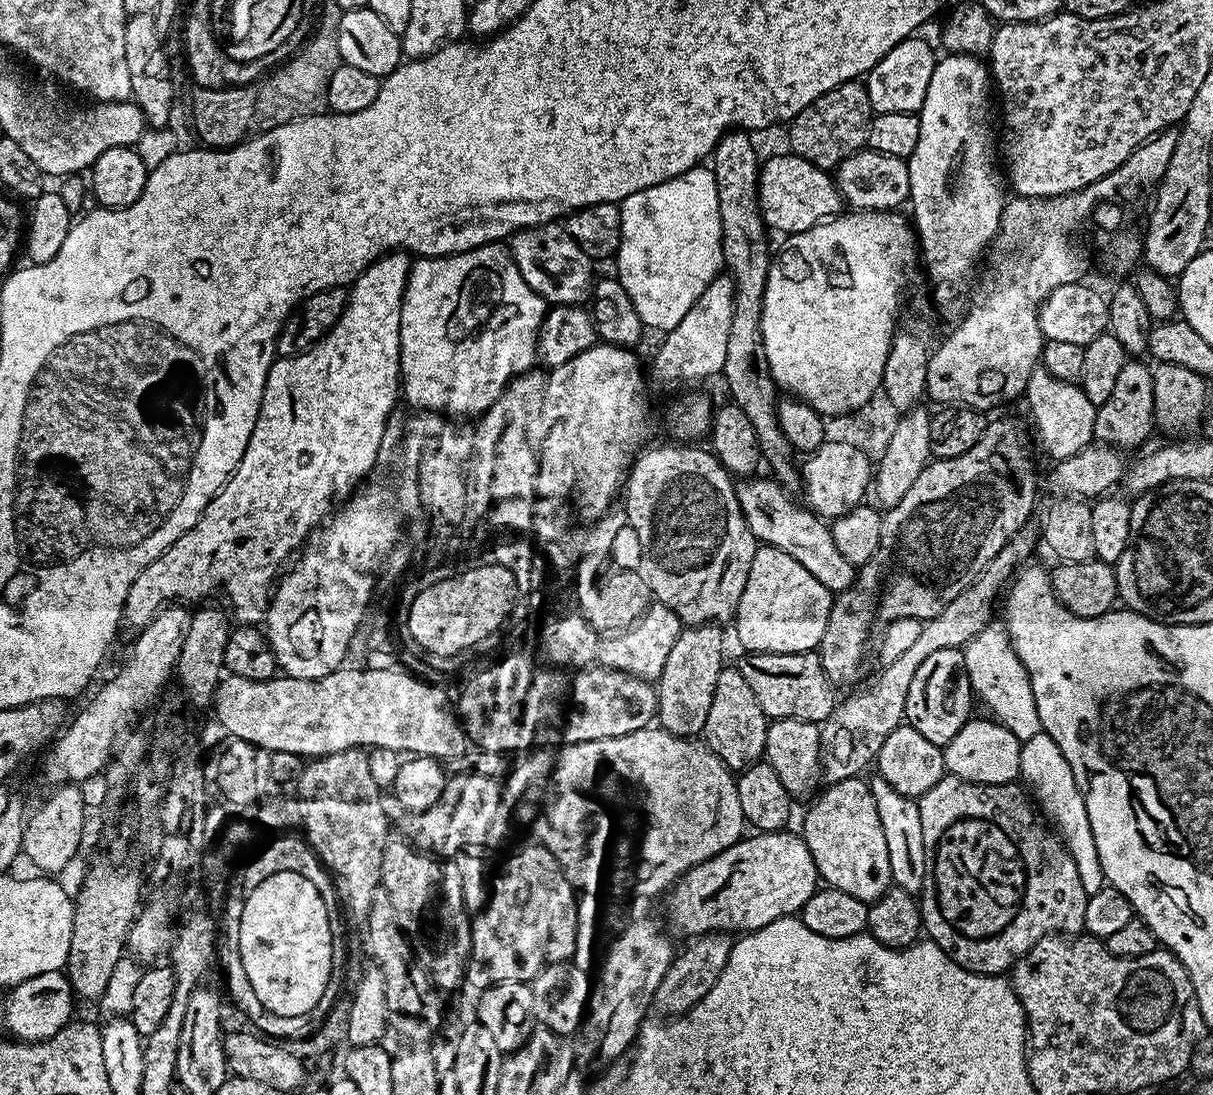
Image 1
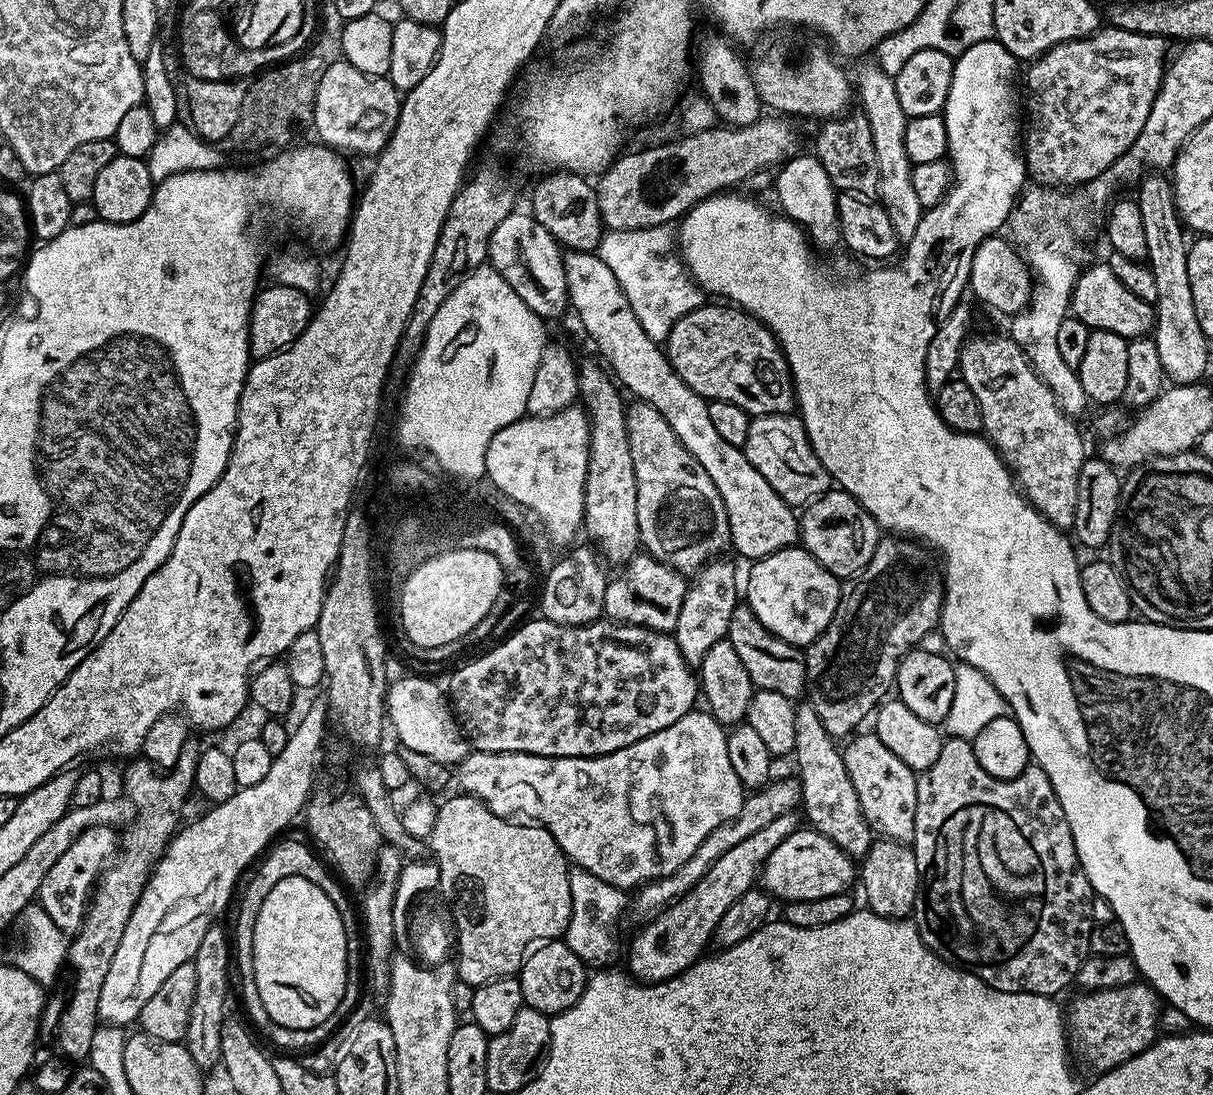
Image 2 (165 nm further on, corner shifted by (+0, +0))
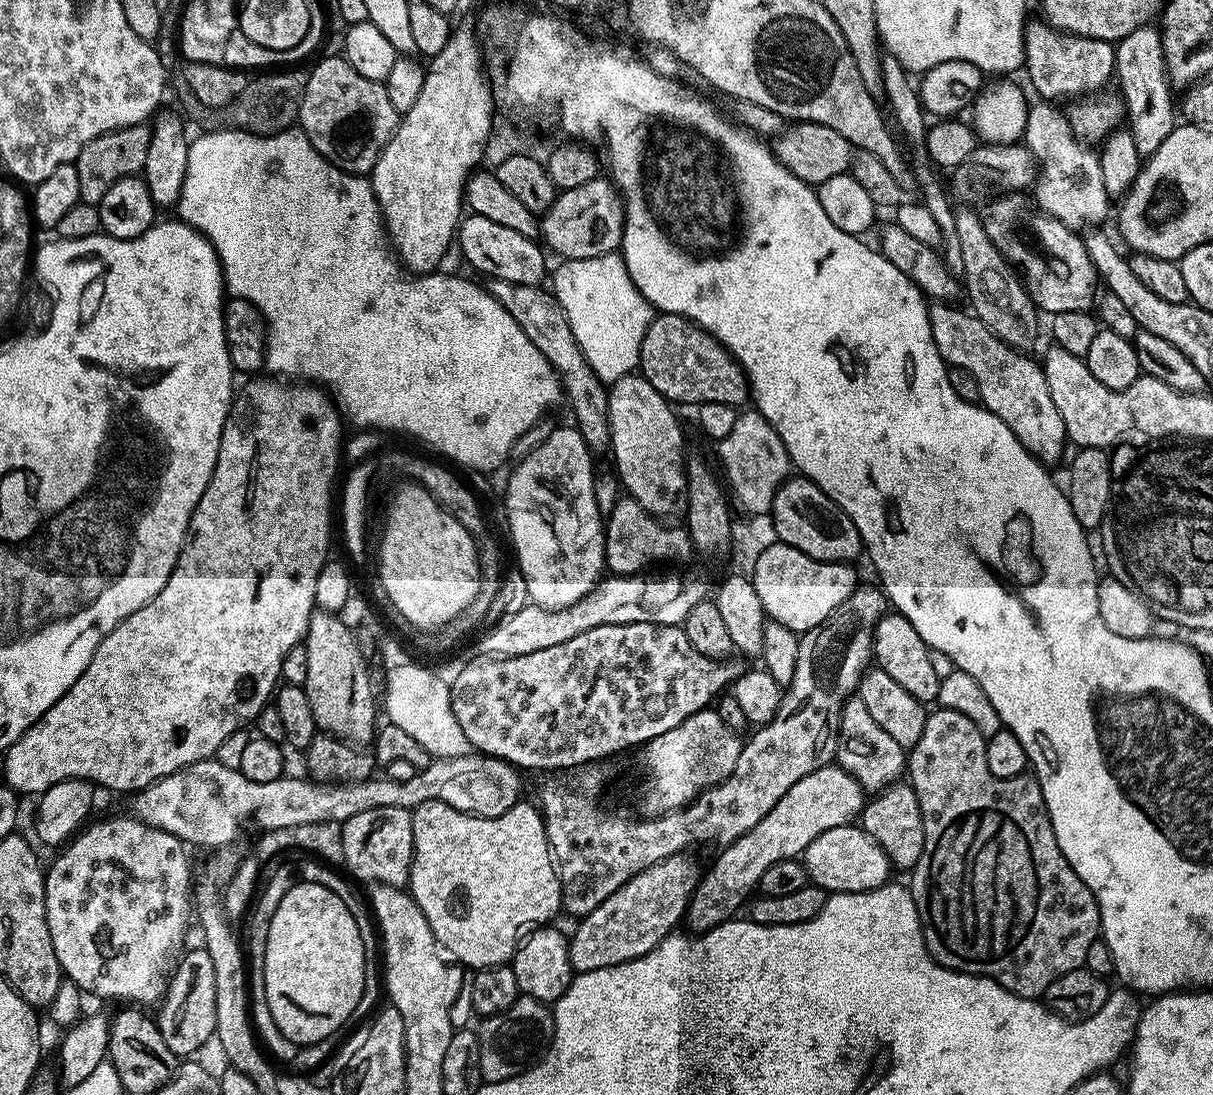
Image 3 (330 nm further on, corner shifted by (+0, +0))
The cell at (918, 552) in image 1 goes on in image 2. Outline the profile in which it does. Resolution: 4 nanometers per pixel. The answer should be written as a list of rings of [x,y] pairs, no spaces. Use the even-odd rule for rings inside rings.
[[[896,534],[885,535],[879,542],[878,546],[874,550],[874,554],[870,558],[870,562],[861,570],[861,572],[856,573],[855,576],[851,577],[841,587],[840,590],[840,601],[838,606],[834,610],[834,618],[830,618],[830,626],[826,626],[826,630],[822,635],[820,635],[817,640],[807,645],[804,655],[805,664],[805,678],[807,680],[806,696],[814,708],[817,714],[821,718],[821,722],[825,726],[825,730],[833,738],[839,738],[839,736],[847,737],[849,734],[855,733],[860,727],[859,724],[863,722],[864,719],[871,717],[875,713],[878,705],[893,691],[894,685],[896,683],[896,671],[900,665],[900,660],[907,654],[911,652],[913,648],[917,647],[921,643],[920,640],[928,631],[935,629],[940,623],[940,611],[944,605],[944,585],[942,583],[941,577],[928,576],[928,572],[924,568],[916,568],[916,548],[918,548],[917,541],[911,538],[901,538]]]

